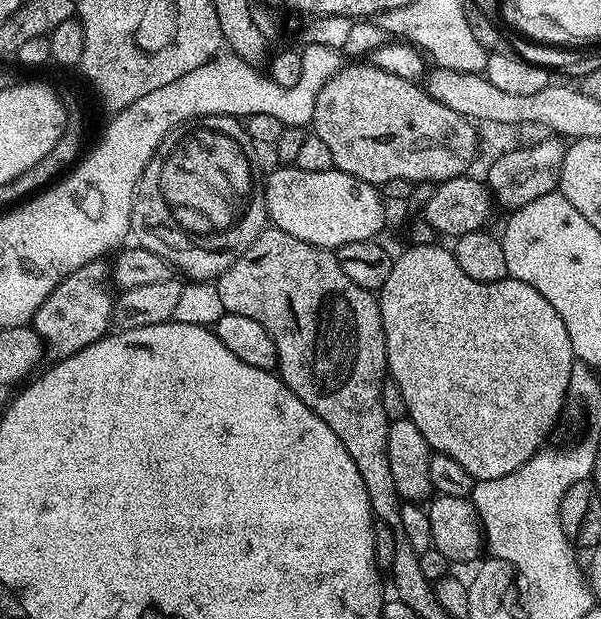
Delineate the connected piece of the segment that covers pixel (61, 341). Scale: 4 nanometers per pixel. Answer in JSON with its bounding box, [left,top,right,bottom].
[32,262,114,360]

